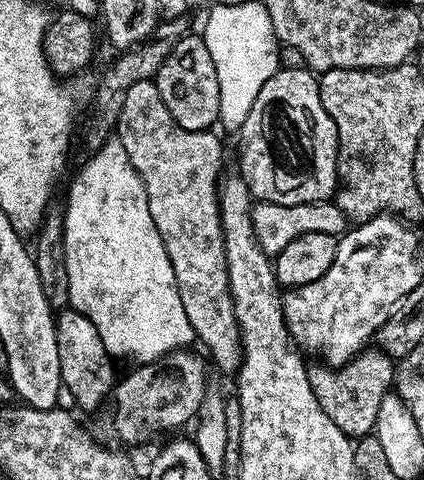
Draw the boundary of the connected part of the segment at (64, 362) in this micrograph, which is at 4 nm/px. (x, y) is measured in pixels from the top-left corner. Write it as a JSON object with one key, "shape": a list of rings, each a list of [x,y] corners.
{"shape":[[[66,309],[62,315],[60,312],[56,316],[56,321],[61,384],[67,385],[67,389],[74,394],[78,408],[86,407],[87,410],[93,411],[104,399],[106,402],[114,390],[114,360],[100,339],[98,325],[93,324],[96,322],[90,316],[84,315],[82,311]]]}

